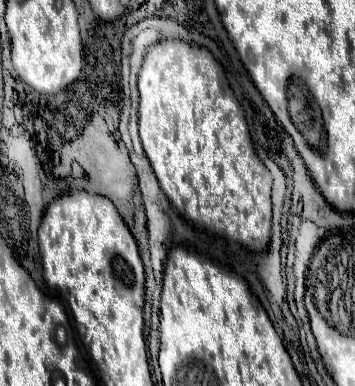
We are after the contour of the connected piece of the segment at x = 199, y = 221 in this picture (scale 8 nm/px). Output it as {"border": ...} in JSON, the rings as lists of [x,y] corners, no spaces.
{"border":[[[163,39],[149,47],[139,71],[139,133],[163,193],[185,219],[253,251],[263,251],[269,245],[271,175],[255,153],[245,111],[209,49],[189,45],[183,39]]]}

